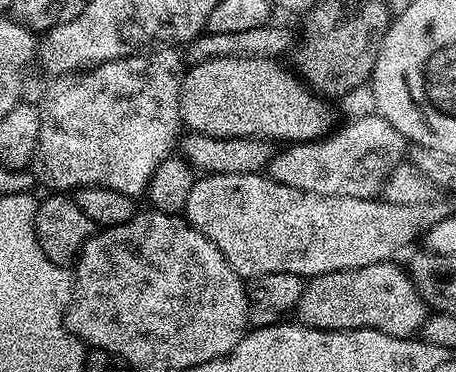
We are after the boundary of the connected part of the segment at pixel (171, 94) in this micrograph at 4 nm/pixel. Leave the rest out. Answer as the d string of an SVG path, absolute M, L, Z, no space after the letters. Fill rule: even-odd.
M149 49L110 63L98 63L87 71L54 78L39 105L39 141L31 164L36 182L53 193L72 193L78 187L106 187L134 197L144 196L151 173L174 150L177 130L183 127L179 78L183 66L173 51L176 50Z

